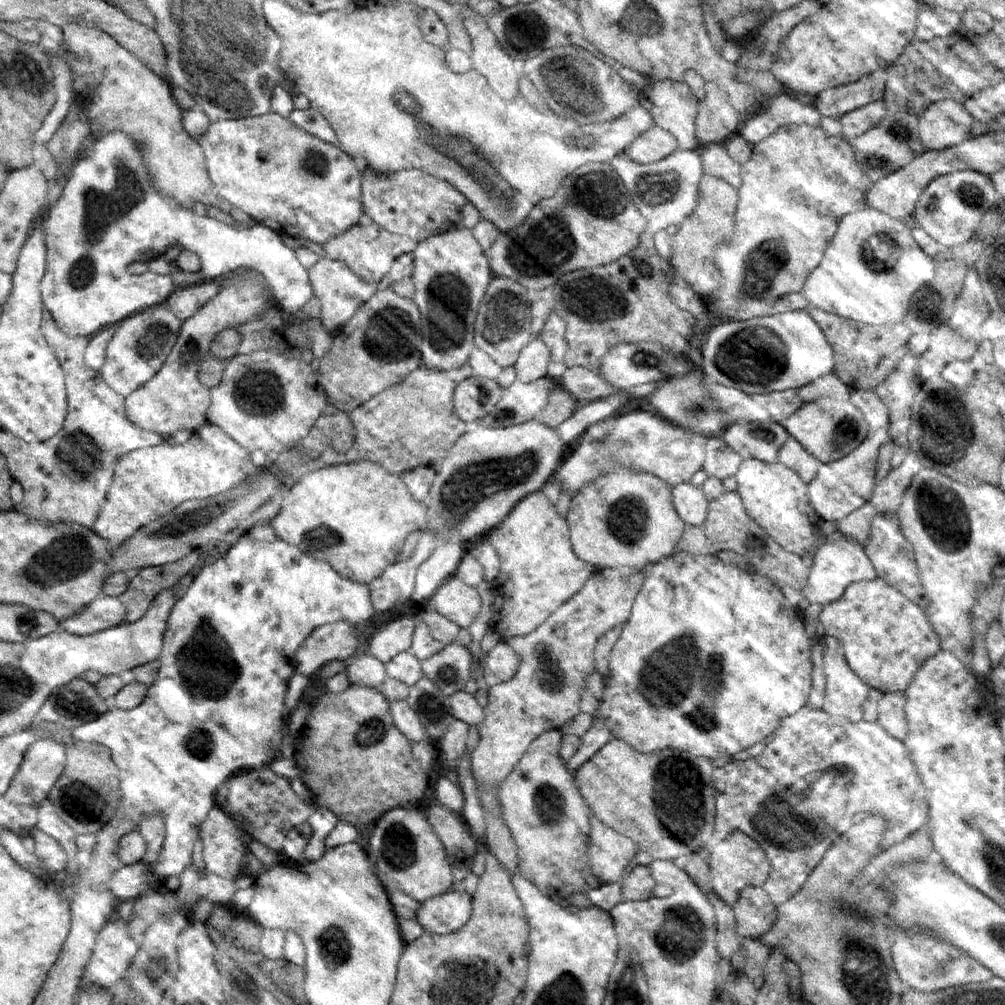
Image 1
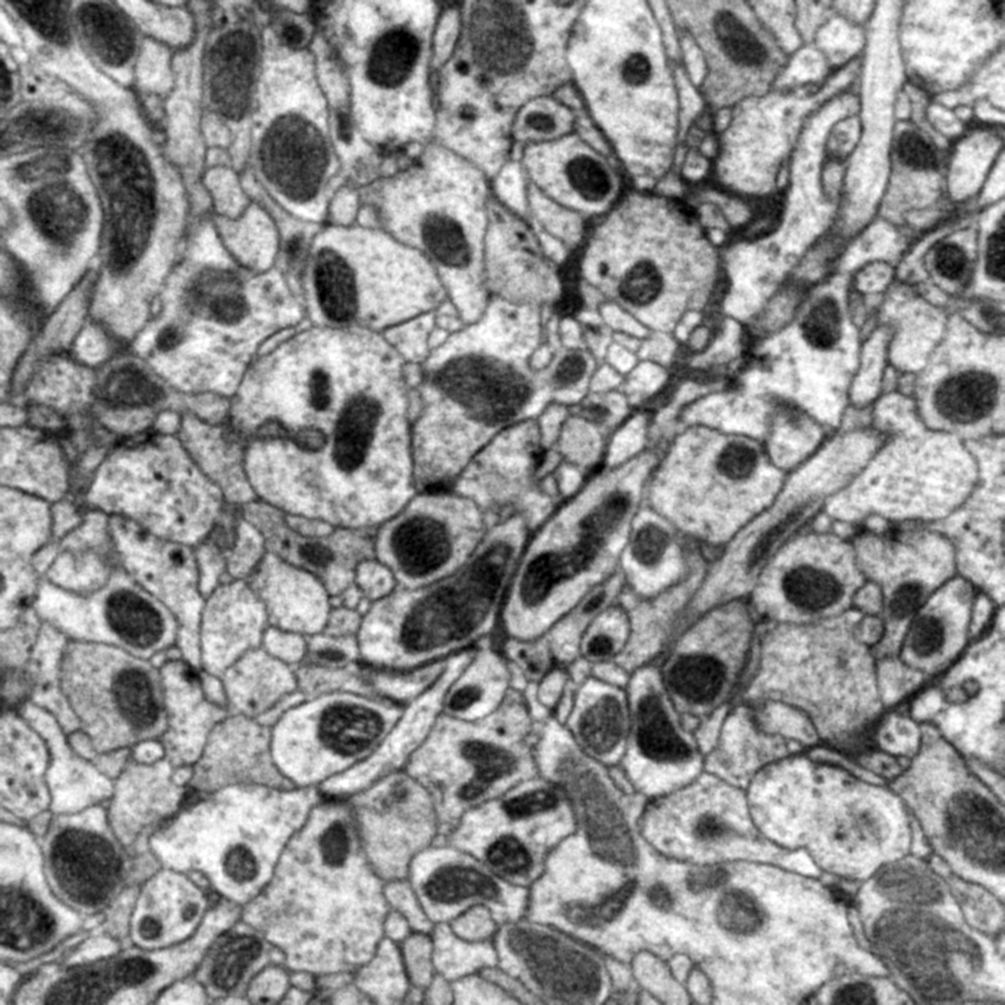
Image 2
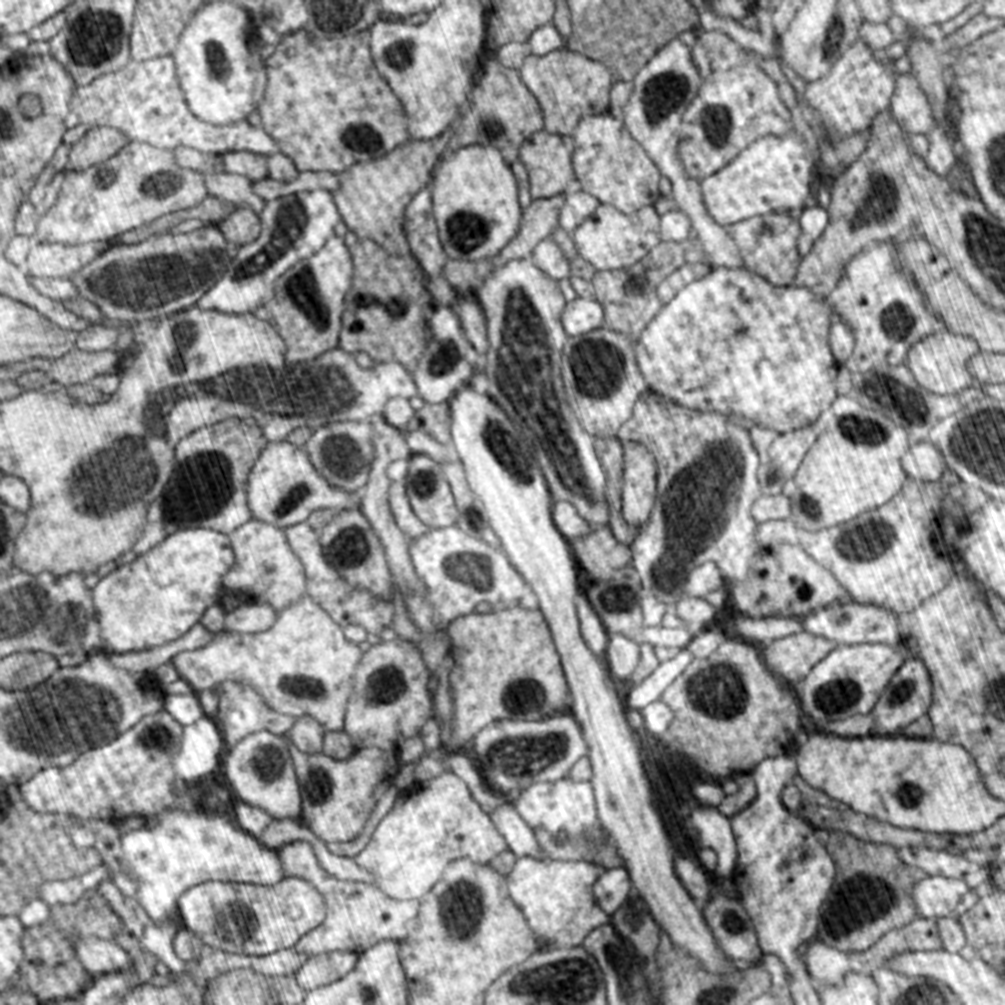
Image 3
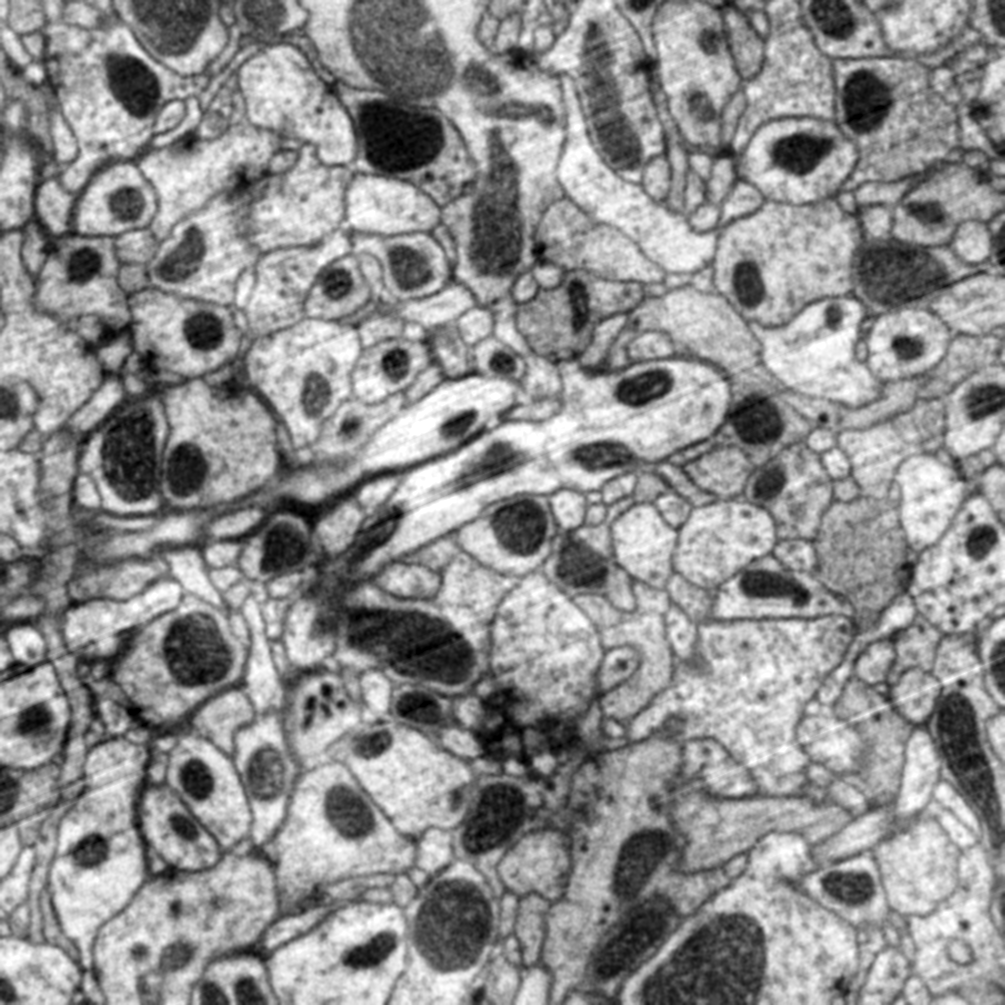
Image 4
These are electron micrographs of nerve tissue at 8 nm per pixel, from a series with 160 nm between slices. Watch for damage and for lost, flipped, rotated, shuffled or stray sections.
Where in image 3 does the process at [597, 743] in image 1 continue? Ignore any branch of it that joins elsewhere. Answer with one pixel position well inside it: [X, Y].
[788, 451]

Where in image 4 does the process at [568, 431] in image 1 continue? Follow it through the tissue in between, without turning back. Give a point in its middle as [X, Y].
[649, 346]

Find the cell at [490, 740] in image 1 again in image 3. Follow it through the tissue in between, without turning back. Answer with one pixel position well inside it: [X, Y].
[709, 472]

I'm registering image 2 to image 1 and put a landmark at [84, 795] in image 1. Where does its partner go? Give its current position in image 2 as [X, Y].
[911, 169]

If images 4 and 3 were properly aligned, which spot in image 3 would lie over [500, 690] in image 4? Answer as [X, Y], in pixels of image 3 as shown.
[757, 386]

